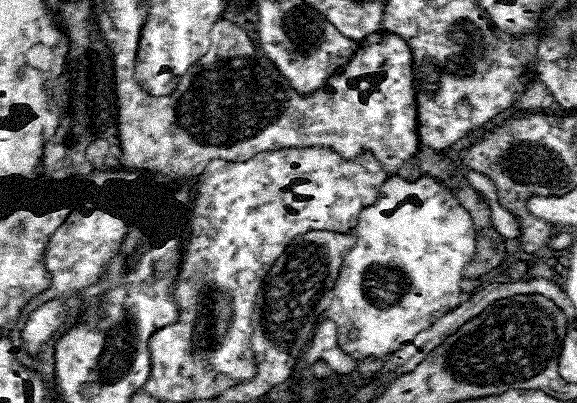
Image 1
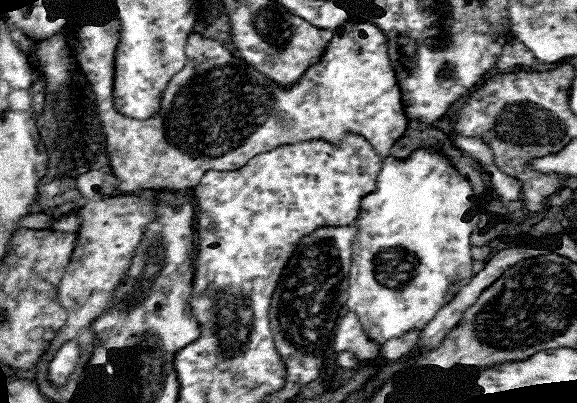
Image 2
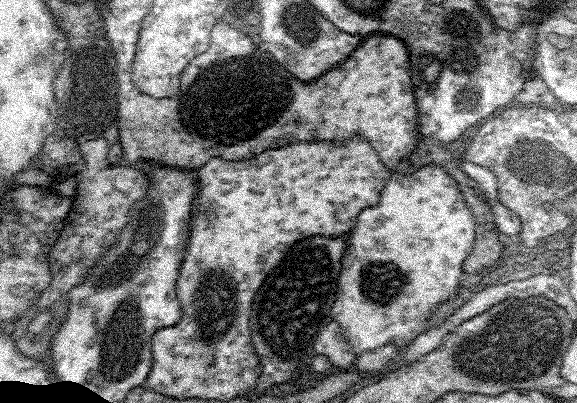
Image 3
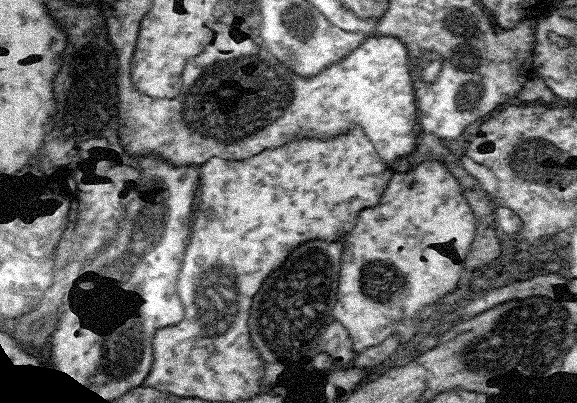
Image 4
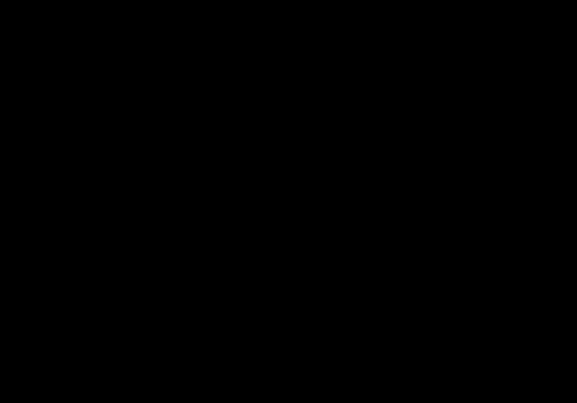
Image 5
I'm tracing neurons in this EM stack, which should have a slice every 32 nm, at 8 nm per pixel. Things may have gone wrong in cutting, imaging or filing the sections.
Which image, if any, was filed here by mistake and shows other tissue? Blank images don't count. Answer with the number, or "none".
none

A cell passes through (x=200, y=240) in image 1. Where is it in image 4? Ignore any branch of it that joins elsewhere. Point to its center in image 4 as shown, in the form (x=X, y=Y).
(x=252, y=213)

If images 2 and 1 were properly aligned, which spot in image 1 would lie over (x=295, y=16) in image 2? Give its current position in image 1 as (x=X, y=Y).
(x=325, y=19)

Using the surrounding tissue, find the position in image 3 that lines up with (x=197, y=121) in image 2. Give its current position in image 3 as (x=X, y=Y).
(x=211, y=107)

